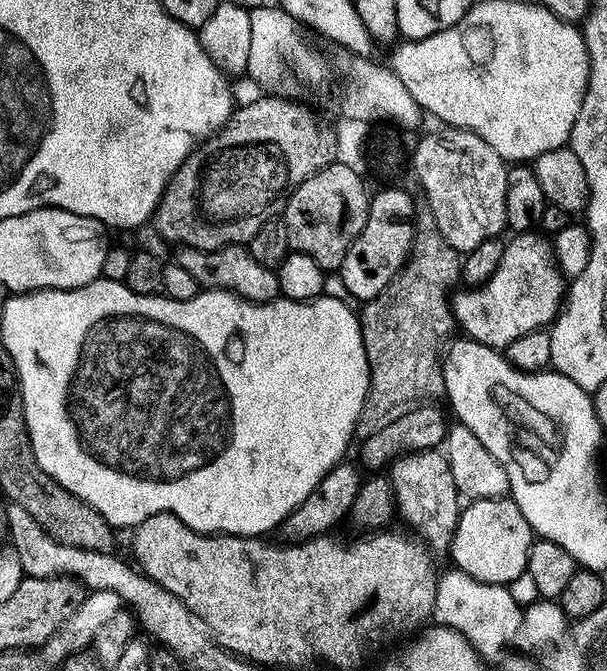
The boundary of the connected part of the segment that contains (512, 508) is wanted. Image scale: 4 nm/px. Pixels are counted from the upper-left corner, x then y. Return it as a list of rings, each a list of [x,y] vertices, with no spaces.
[[[510,498],[477,500],[463,505],[460,521],[452,539],[451,563],[461,572],[470,574],[478,582],[507,586],[528,570],[528,555],[532,549],[534,533],[530,522]]]

